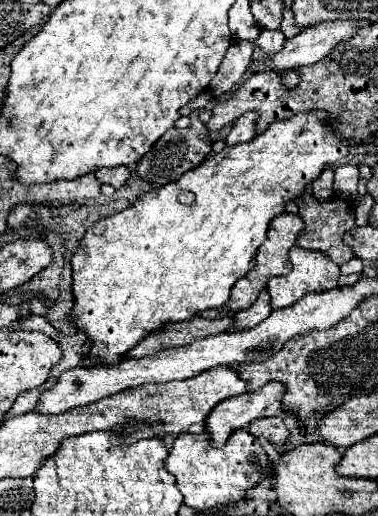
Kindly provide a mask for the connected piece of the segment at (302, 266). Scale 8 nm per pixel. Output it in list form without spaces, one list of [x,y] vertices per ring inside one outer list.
[[[300,245],[290,249],[292,273],[286,277],[272,277],[268,281],[268,293],[272,297],[272,307],[290,307],[300,301],[306,293],[326,291],[338,287],[340,267],[320,251],[308,251]]]

